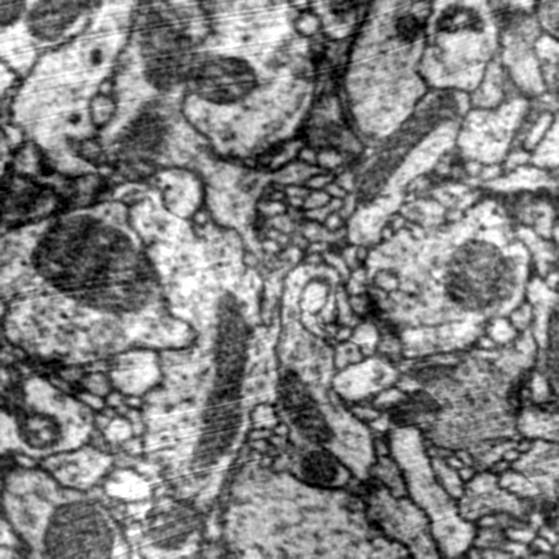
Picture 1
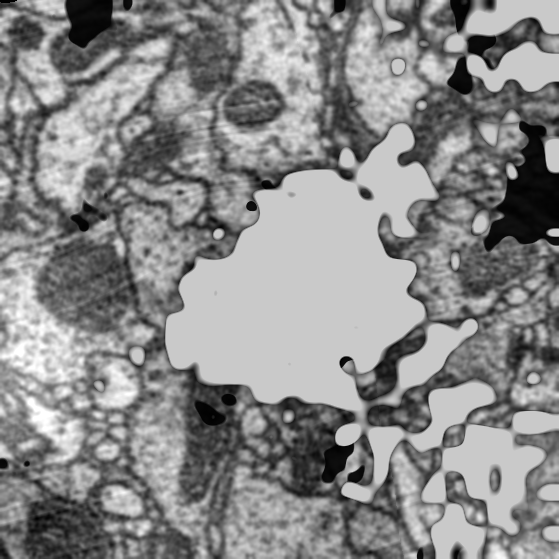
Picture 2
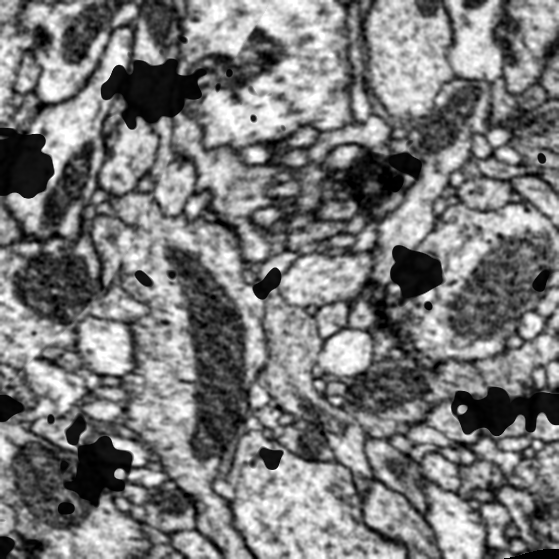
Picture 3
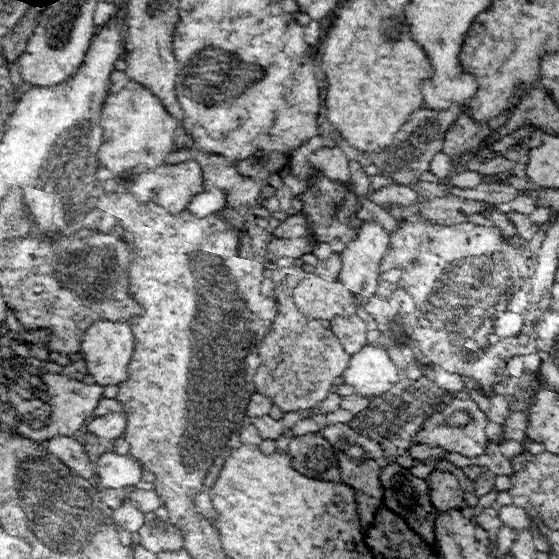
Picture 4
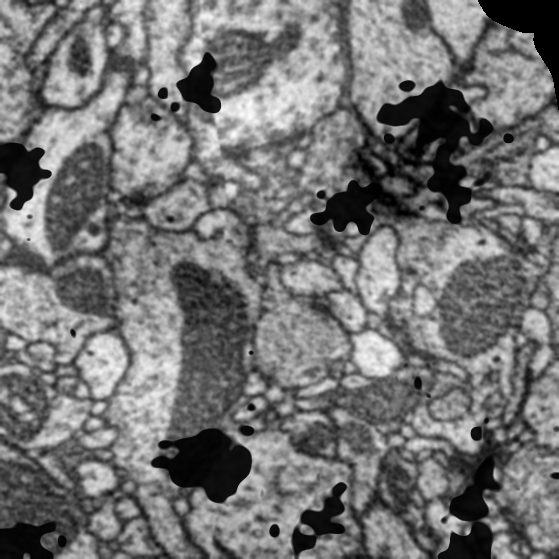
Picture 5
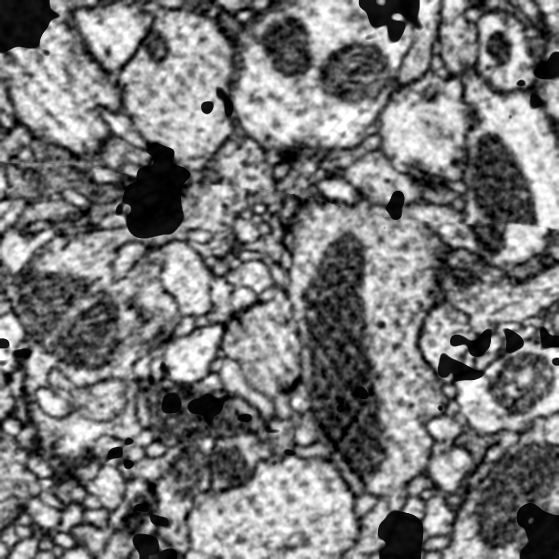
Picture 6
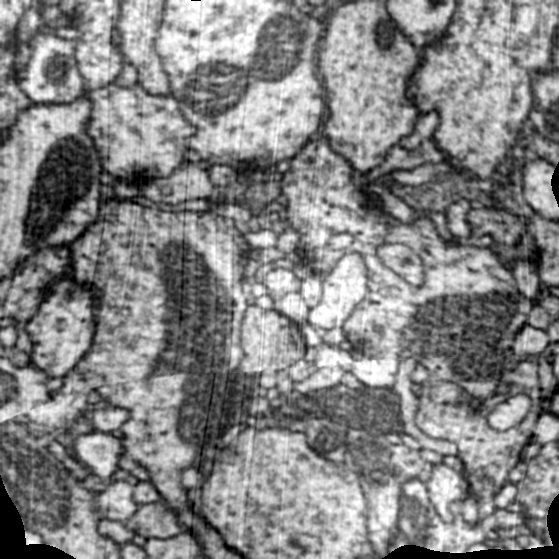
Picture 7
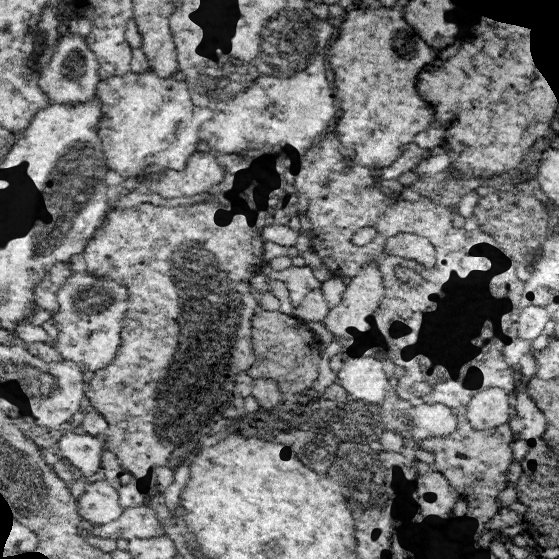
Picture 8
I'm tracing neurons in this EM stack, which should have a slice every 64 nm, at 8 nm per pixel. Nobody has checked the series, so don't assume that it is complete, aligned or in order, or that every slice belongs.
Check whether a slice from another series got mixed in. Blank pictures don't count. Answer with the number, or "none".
none

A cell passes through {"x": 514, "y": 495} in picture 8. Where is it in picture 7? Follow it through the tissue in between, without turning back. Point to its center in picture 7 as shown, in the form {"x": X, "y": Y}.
{"x": 505, "y": 497}

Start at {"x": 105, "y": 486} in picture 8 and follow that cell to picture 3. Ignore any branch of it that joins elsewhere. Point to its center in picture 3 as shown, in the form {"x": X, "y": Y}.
{"x": 135, "y": 493}

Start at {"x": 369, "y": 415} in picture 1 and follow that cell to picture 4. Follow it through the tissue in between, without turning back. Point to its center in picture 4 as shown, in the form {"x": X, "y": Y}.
{"x": 355, "y": 405}

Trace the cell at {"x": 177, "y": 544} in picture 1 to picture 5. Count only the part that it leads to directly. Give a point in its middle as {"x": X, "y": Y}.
{"x": 137, "y": 540}

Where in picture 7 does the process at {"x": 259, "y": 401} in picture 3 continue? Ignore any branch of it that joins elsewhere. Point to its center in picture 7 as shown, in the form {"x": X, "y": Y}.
{"x": 268, "y": 378}

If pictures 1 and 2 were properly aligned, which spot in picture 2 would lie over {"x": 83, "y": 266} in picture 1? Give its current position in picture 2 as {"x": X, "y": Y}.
{"x": 80, "y": 286}

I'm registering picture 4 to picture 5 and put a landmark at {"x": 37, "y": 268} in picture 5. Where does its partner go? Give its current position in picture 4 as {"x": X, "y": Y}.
{"x": 42, "y": 253}

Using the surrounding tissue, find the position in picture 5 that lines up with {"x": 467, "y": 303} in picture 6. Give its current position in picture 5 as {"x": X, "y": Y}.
{"x": 81, "y": 321}

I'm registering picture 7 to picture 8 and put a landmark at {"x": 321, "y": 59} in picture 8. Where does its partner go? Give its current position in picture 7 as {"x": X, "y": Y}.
{"x": 311, "y": 57}

